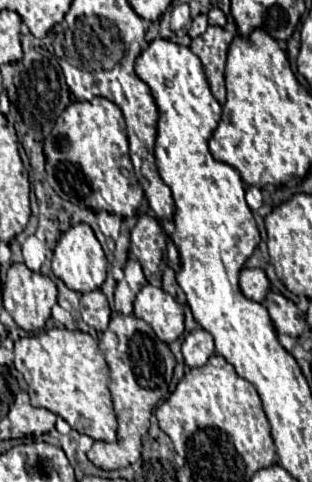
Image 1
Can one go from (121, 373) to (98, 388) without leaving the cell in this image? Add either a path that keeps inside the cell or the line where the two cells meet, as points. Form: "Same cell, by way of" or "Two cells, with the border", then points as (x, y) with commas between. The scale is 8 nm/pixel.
Two cells, with the border (95, 441), (116, 442), (118, 429), (112, 394), (108, 388), (111, 376), (110, 367), (99, 348), (99, 342)

